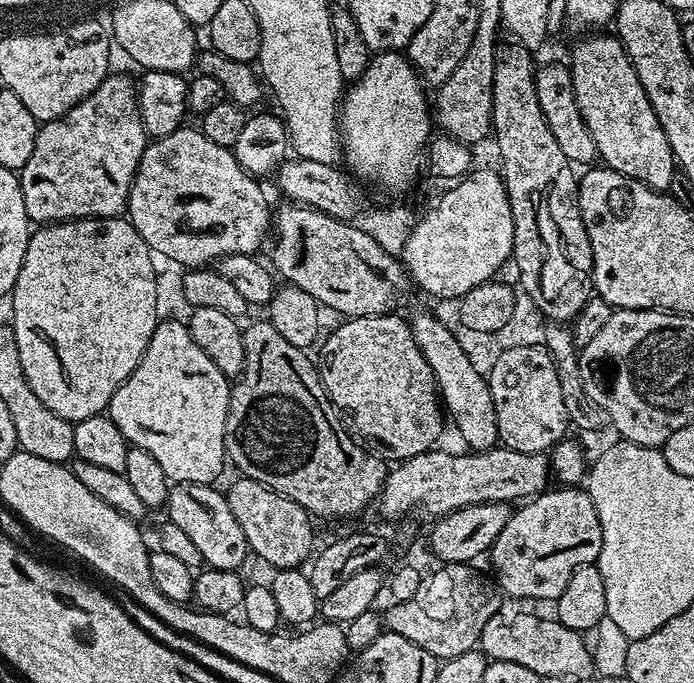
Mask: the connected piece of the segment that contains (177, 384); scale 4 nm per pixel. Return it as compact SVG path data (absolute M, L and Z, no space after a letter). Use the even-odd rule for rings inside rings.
M164 318L157 323L154 334L146 346L146 354L142 354L142 362L138 362L134 374L130 374L130 378L126 378L124 385L119 388L114 394L114 398L108 403L106 414L114 422L114 426L118 426L118 430L122 430L122 434L128 439L131 447L146 450L146 454L150 454L158 461L158 466L162 466L162 470L166 470L169 481L178 484L212 484L215 481L215 476L223 470L224 464L226 468L224 427L228 413L229 391L229 377L224 376L222 370L218 370L218 366L214 366L214 362L210 362L210 358L206 358L206 354L202 350L198 350L198 342L194 342L194 338L190 338L187 323L180 318Z

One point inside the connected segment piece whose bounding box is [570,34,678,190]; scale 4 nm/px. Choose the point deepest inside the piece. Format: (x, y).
(628, 136)

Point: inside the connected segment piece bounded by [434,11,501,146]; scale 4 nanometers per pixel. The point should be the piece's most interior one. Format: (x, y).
(463, 107)

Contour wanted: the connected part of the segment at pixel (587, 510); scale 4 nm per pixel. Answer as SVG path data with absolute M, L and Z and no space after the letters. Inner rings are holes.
M576 486L554 488L521 503L506 526L502 526L502 534L492 543L494 580L505 597L555 602L562 590L566 590L566 582L570 582L574 570L595 564L600 556L602 526L587 491Z

